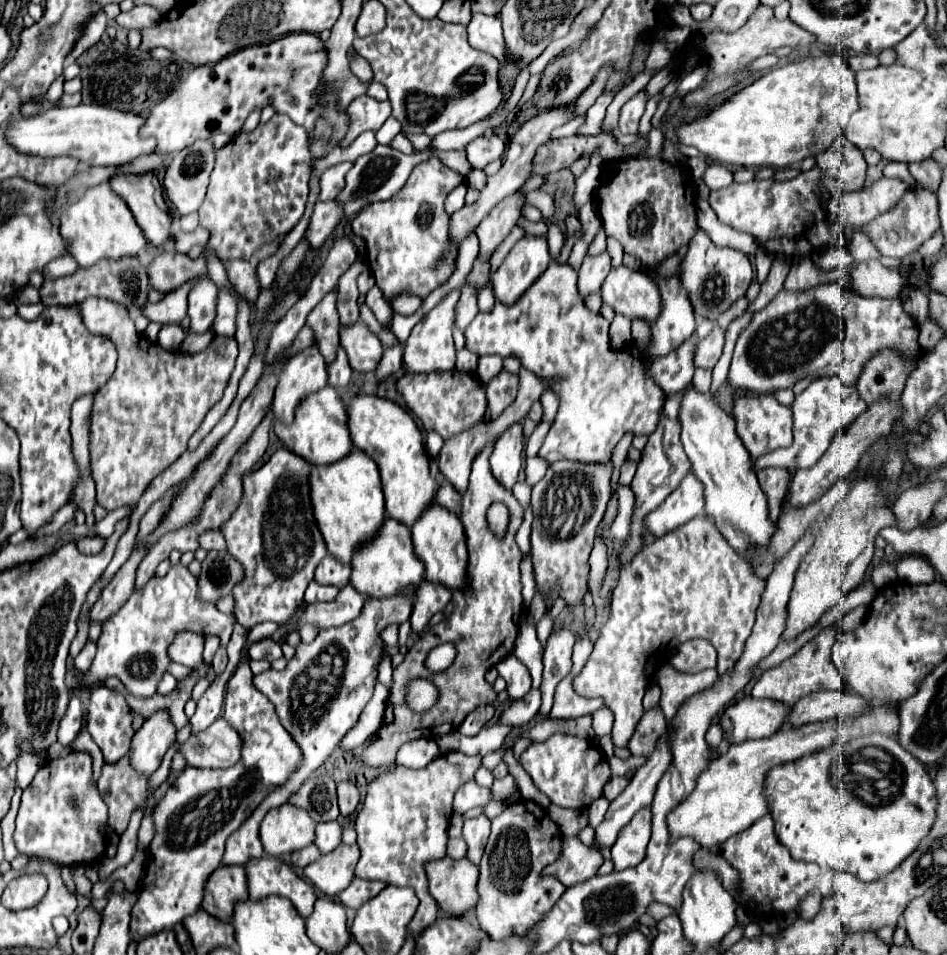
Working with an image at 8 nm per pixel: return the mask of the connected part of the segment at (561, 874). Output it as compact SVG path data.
M565 837L563 839L563 855L559 863L551 865L551 873L555 873L563 885L573 887L575 883L583 883L597 875L599 867L603 865L603 857L597 849L585 847L579 837Z

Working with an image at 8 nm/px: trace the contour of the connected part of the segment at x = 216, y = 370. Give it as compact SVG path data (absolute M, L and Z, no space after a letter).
M85 299L81 305L83 321L91 333L107 335L117 345L117 369L111 379L95 393L93 409L89 415L89 453L91 469L97 485L97 503L109 513L119 507L133 507L139 503L143 489L153 477L163 473L171 463L175 463L187 449L187 441L199 429L209 409L221 399L231 371L237 359L235 337L215 335L207 349L195 355L179 355L161 349L157 343L147 341L135 331L131 313L127 307L107 301L107 299Z

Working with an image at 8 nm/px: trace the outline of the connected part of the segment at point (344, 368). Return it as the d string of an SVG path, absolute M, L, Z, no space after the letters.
M339 345L339 351L337 351L337 357L335 357L335 363L329 365L327 369L329 373L329 383L335 387L335 389L343 389L349 379L351 379L351 365L349 365L349 359L347 359L347 353L343 351L343 345Z

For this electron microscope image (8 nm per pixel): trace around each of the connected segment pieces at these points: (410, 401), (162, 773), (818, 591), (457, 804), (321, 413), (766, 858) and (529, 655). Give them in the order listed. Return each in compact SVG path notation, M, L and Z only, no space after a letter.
M459 369L427 375L405 373L397 381L397 391L405 399L407 407L419 417L425 431L437 431L443 439L449 439L459 431L473 427L475 423L481 423L487 413L485 385L473 373Z
M172 745L165 753L161 765L149 779L149 795L159 788L168 778L170 774L170 765L172 757L177 753L177 745Z
M871 475L863 477L847 497L839 501L831 517L821 523L821 531L817 533L813 547L799 565L787 607L787 627L781 641L795 641L801 633L813 629L821 617L843 599L843 595L859 587L873 559L873 541L879 529L895 525L895 513L887 507L877 481Z
M467 781L463 787L459 787L459 791L455 793L455 801L453 801L453 811L455 813L465 813L467 809L473 807L485 807L487 803L491 803L493 793L491 789L479 787L475 781Z
M331 385L315 391L315 395L307 395L307 399L303 403L299 403L299 407L295 409L295 419L293 419L291 427L283 427L281 423L275 423L273 429L275 429L277 439L283 443L283 447L287 447L291 453L307 459L313 465L335 463L335 461L343 459L353 447L353 443L349 439L349 431L347 431L345 405L339 401L339 397Z
M765 815L757 819L751 827L741 831L739 835L731 835L721 845L721 855L739 871L741 875L741 895L735 897L737 903L749 909L757 915L765 913L765 917L779 917L789 909L797 909L797 903L817 887L817 881L821 877L821 867L815 863L803 863L797 859L791 859L787 847L783 847L775 839L775 823L771 815Z
M531 623L521 627L521 633L515 641L515 649L513 655L529 669L531 677L533 677L533 687L541 685L541 671L543 671L543 663L541 663L541 643L537 641L537 633L535 627Z

